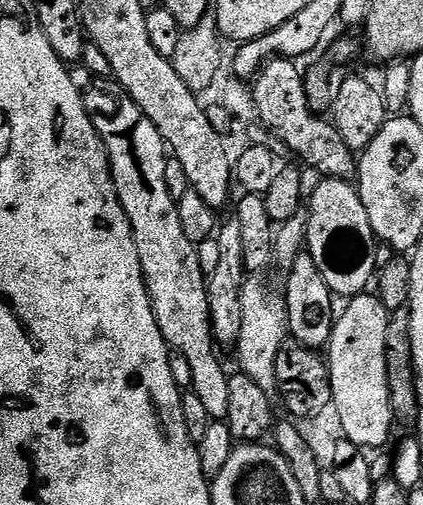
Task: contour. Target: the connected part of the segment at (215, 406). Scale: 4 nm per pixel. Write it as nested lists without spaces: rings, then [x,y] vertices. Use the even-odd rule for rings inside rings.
[[[97,78],[92,83],[94,84],[89,89],[84,89],[83,92],[85,109],[95,126],[95,130],[101,135],[101,141],[104,142],[109,155],[109,168],[113,172],[115,190],[123,210],[131,222],[135,246],[139,250],[139,262],[143,270],[145,288],[149,292],[149,301],[153,307],[155,318],[159,322],[159,330],[170,349],[187,358],[187,363],[191,366],[191,390],[195,394],[199,394],[199,398],[203,401],[203,407],[207,409],[210,421],[228,421],[230,373],[225,372],[220,358],[217,357],[219,348],[214,343],[209,320],[207,277],[199,266],[197,245],[191,243],[190,239],[183,234],[177,209],[178,201],[173,200],[167,190],[165,139],[161,137],[159,130],[155,130],[155,122],[151,122],[151,118],[147,118],[147,114],[143,114],[143,110],[139,110],[139,106],[129,97],[127,90],[123,90],[123,86],[118,84],[116,80]]]

